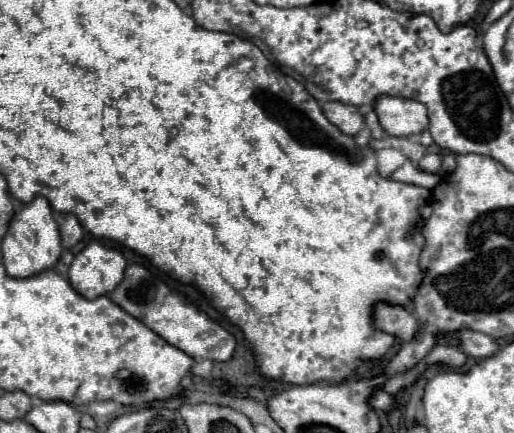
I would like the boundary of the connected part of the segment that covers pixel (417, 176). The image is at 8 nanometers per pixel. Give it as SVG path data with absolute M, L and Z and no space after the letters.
M406 161L402 167L398 167L390 179L394 181L404 181L404 183L412 183L412 185L420 185L420 187L426 187L426 189L434 189L440 181L440 175L430 175L430 173L424 173L420 171L412 161Z

